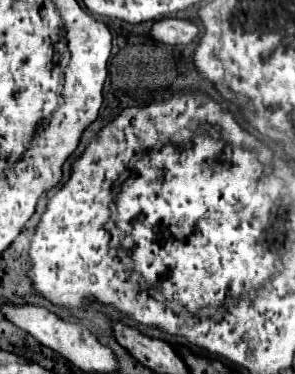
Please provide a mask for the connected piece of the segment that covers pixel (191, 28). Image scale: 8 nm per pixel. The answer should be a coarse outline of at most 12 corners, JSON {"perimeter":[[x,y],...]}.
{"perimeter":[[181,18],[155,22],[151,36],[163,44],[189,44],[197,24]]}

